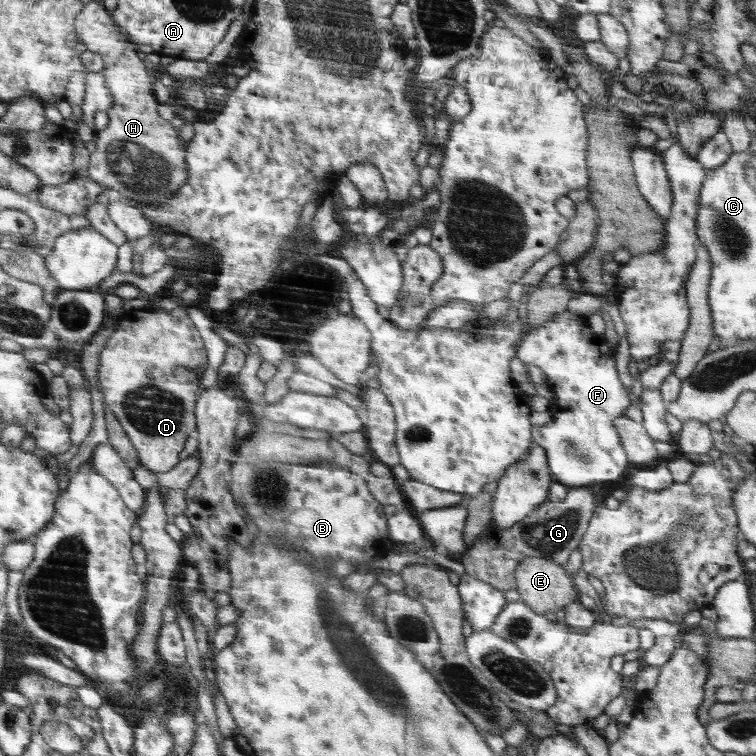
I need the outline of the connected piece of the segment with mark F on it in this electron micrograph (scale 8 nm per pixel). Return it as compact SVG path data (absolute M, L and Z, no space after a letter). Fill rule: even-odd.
M568 310L560 312L544 324L538 324L519 341L516 357L524 364L534 364L547 376L548 386L554 392L552 405L546 415L532 428L534 445L544 448L548 467L554 480L572 486L586 486L596 482L612 482L625 474L630 458L623 448L622 438L614 428L614 420L624 417L626 408L630 406L630 396L616 372L616 350L606 344L602 335L594 334L586 320Z

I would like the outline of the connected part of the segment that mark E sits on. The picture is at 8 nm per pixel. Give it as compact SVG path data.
M528 556L516 568L516 590L520 600L540 615L558 612L572 602L578 602L578 594L568 574L544 557Z

